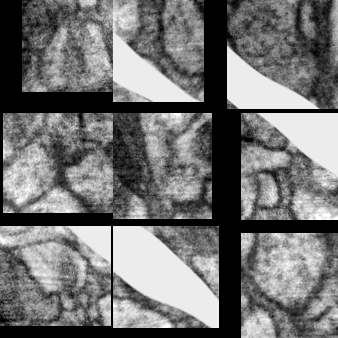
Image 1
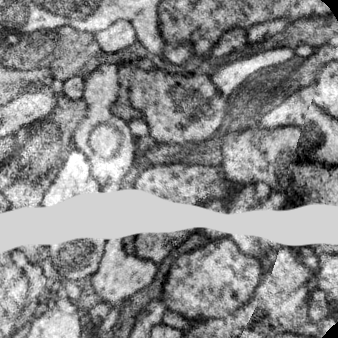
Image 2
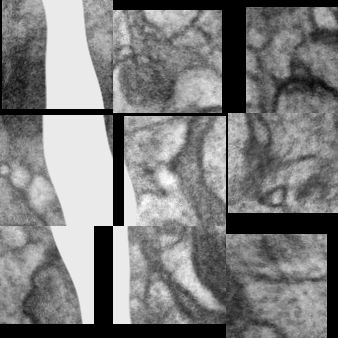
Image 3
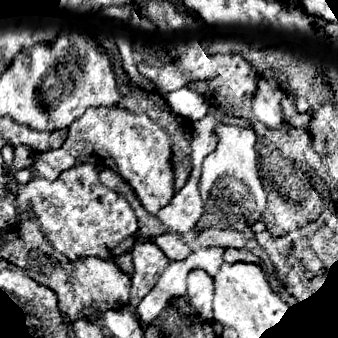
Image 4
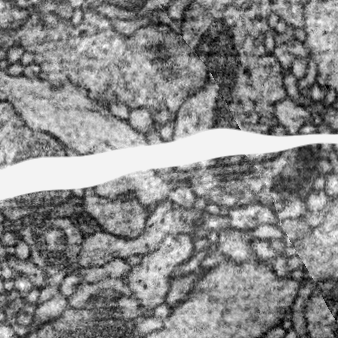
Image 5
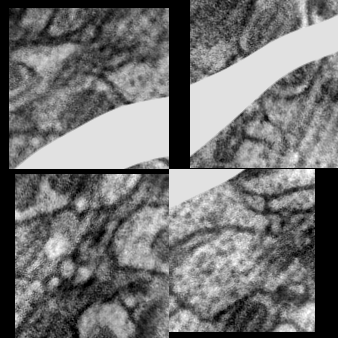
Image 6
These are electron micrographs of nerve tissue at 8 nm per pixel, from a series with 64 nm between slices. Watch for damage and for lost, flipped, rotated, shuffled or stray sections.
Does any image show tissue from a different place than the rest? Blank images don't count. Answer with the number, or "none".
5

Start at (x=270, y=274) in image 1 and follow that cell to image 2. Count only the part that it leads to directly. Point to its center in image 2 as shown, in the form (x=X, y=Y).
(x=203, y=283)

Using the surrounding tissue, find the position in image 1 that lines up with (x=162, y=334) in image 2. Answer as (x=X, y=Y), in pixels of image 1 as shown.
(x=329, y=320)

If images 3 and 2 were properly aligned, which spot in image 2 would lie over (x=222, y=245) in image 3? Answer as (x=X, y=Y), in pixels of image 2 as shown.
(x=251, y=116)

